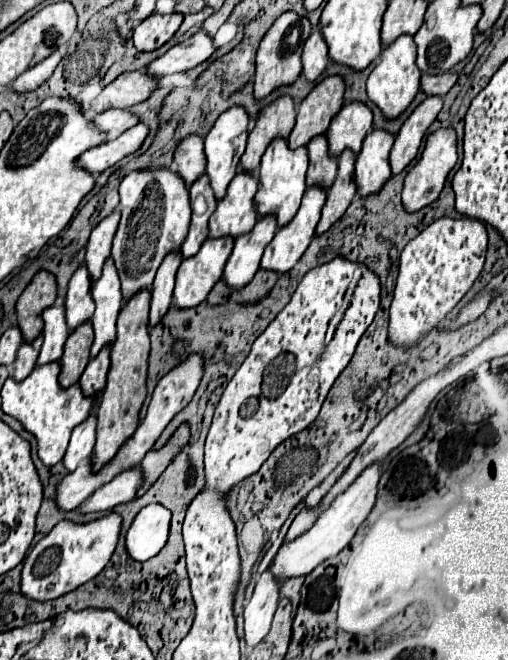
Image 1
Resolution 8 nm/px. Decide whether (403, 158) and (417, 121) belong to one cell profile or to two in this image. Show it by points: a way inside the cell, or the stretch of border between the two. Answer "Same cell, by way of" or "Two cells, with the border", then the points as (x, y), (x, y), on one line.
Same cell, by way of (397, 156)

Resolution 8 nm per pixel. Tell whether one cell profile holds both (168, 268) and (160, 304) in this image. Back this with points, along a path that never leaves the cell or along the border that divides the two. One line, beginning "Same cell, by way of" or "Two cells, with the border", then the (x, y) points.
Same cell, by way of (161, 284)

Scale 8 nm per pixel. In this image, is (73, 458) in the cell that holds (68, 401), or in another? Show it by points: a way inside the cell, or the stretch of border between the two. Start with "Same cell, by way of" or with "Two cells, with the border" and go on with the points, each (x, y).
Two cells, with the border (62, 462), (74, 428), (86, 420), (91, 411), (96, 410)

